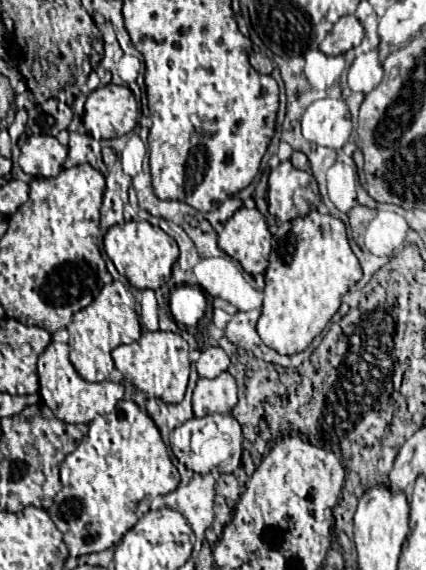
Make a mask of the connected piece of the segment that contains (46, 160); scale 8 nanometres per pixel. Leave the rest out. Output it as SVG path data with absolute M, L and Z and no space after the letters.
M33 135L21 147L19 165L31 177L57 177L67 159L67 147L51 135Z

